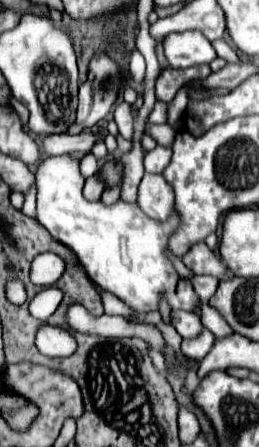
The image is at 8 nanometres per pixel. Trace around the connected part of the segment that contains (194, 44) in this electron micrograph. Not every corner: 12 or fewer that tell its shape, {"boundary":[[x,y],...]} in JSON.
{"boundary":[[197,30],[165,36],[173,68],[209,64],[217,58]]}

